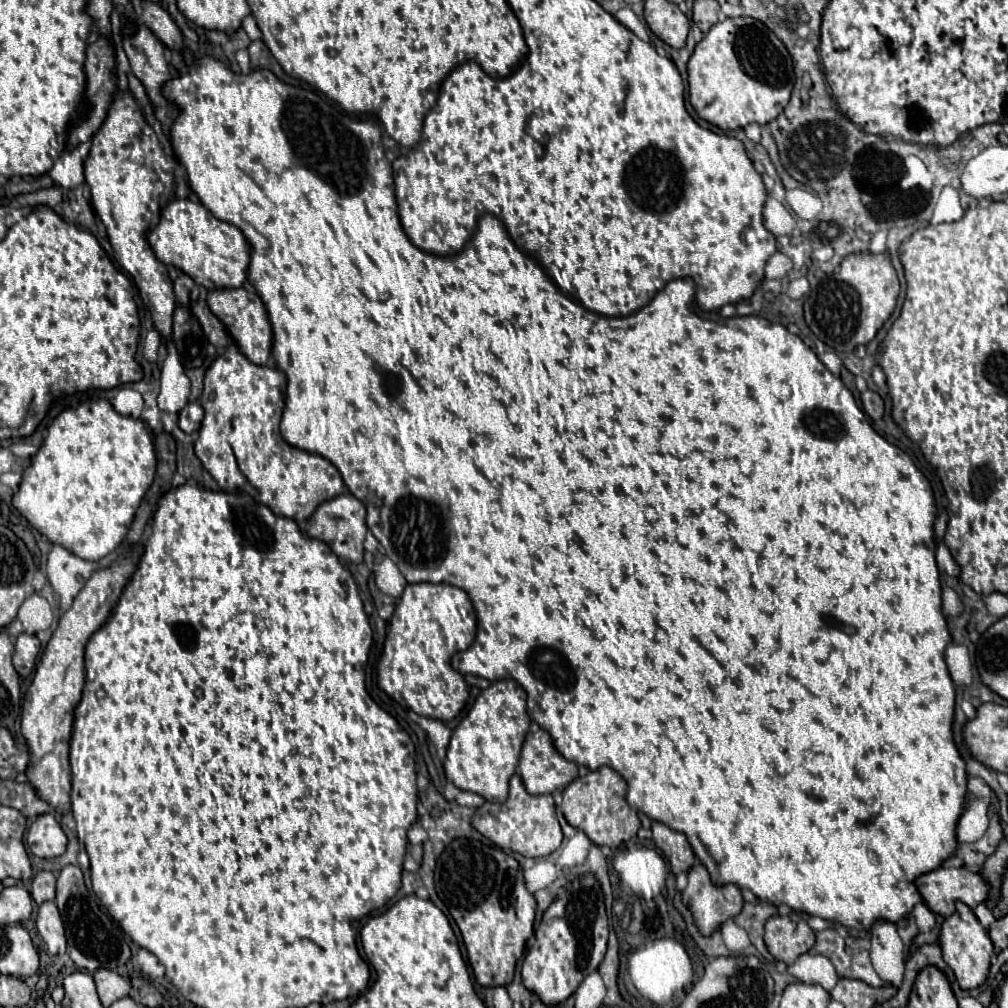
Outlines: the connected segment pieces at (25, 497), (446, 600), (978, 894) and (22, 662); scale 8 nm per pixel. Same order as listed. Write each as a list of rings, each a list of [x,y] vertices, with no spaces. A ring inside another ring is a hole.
[[[97,399],[97,401],[85,401],[81,403],[79,407],[75,409],[67,409],[63,411],[49,427],[49,433],[47,433],[47,439],[43,443],[43,447],[39,449],[39,453],[31,459],[31,463],[27,465],[25,473],[23,473],[23,481],[19,485],[19,491],[13,495],[13,505],[19,509],[19,513],[39,531],[43,533],[51,543],[57,543],[65,549],[69,549],[71,553],[75,553],[77,557],[85,559],[85,561],[101,561],[103,557],[107,557],[109,553],[113,553],[121,541],[125,539],[127,531],[129,531],[129,525],[135,517],[135,511],[145,495],[145,491],[149,489],[149,485],[153,483],[153,477],[155,477],[155,469],[157,469],[157,459],[155,459],[155,449],[153,449],[153,441],[151,441],[151,435],[149,431],[145,429],[143,421],[139,419],[133,419],[133,417],[123,417],[119,415],[113,405],[107,401],[107,399]]]
[[[443,583],[407,585],[403,595],[397,599],[395,613],[391,617],[391,631],[387,635],[385,649],[379,659],[379,667],[377,667],[379,689],[383,689],[397,703],[413,709],[417,715],[425,715],[441,721],[449,721],[457,717],[463,705],[467,703],[469,693],[467,693],[463,675],[451,669],[449,663],[457,651],[465,651],[475,641],[475,635],[477,635],[477,613],[463,589],[457,589],[453,585],[443,585]]]
[[[939,867],[919,877],[917,889],[933,913],[949,917],[953,915],[957,901],[963,901],[971,909],[987,903],[991,885],[979,873],[971,873],[965,867]]]
[[[21,633],[15,641],[15,655],[13,655],[13,665],[19,677],[27,679],[31,675],[37,655],[39,655],[39,639],[35,635]]]

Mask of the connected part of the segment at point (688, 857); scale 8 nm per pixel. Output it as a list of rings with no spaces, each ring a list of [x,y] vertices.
[[[653,823],[653,841],[657,849],[669,859],[673,875],[689,871],[693,867],[695,855],[683,833],[671,831],[663,823]]]

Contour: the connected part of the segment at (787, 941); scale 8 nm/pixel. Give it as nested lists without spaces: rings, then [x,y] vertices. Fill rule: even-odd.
[[[793,911],[785,917],[771,917],[765,923],[765,945],[777,961],[789,967],[815,945],[815,933],[809,929],[803,915]]]

